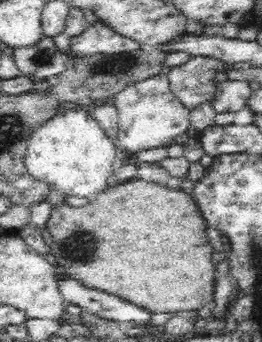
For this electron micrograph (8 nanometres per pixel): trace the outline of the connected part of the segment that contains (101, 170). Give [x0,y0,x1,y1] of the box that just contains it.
[24,107,121,199]

